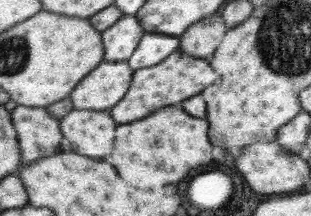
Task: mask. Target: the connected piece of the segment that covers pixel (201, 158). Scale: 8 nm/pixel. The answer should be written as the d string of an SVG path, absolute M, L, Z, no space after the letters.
M180 106L161 108L156 111L156 116L152 114L138 122L118 126L114 152L112 152L112 156L116 156L116 160L120 160L120 164L114 162L116 172L122 174L122 180L126 180L130 186L134 184L134 188L136 186L154 188L154 186L172 184L172 182L182 180L194 166L212 162L212 144L208 140L208 122L182 112Z

